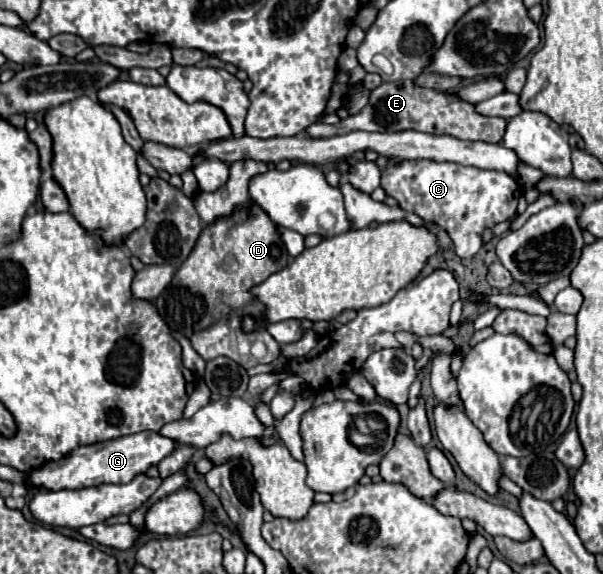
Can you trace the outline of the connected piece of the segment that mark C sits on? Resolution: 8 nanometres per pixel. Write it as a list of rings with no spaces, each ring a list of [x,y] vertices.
[[[389,157],[381,175],[381,187],[387,195],[397,199],[401,209],[449,231],[459,257],[473,257],[479,253],[483,231],[515,215],[517,201],[521,197],[519,181],[507,173],[483,171],[447,161],[439,163],[433,159]]]

